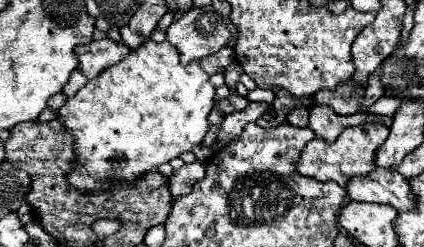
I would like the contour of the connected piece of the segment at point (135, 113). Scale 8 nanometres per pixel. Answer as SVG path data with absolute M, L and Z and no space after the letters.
M146 40L142 46L132 50L124 60L106 68L94 80L70 96L64 106L58 110L58 116L64 128L74 136L74 166L68 174L68 182L82 192L104 192L110 188L110 178L120 178L134 182L136 176L142 176L150 170L156 170L160 164L170 162L182 152L192 152L202 144L208 134L208 114L214 106L214 86L208 82L208 74L200 70L198 62L182 66L178 50L168 44L156 44Z

